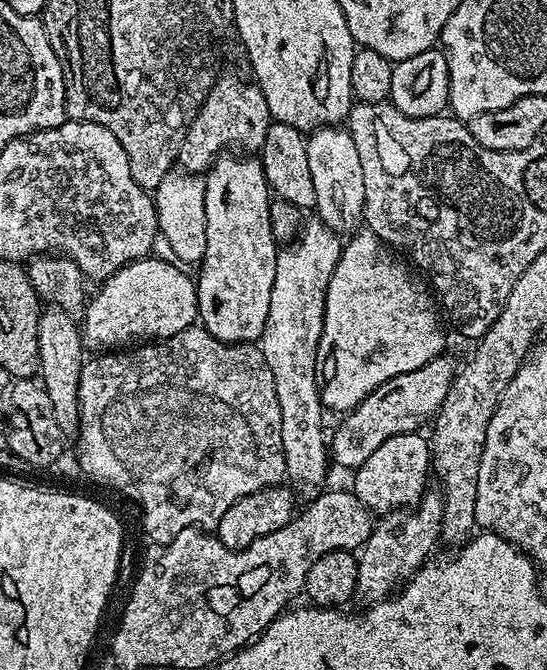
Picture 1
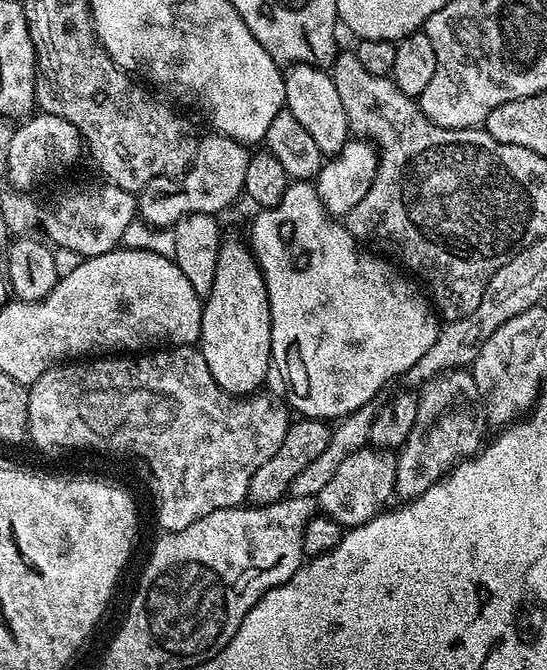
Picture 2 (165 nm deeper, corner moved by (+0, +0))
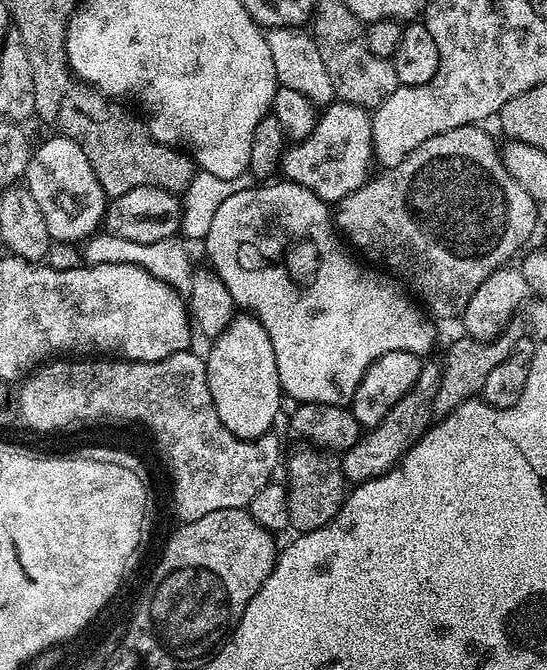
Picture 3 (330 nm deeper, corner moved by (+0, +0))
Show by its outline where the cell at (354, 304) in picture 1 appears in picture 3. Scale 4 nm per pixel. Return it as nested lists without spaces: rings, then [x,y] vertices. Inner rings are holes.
[[[281,179],[280,184],[272,183],[276,182],[268,182],[263,186],[253,186],[241,192],[230,194],[230,198],[226,198],[226,202],[222,202],[222,206],[218,206],[217,212],[214,213],[214,219],[210,221],[210,230],[203,238],[202,247],[204,247],[205,254],[208,255],[209,262],[212,263],[209,264],[211,271],[216,273],[216,277],[230,292],[233,305],[240,307],[241,304],[244,307],[241,309],[245,313],[255,316],[256,320],[270,334],[270,346],[274,346],[274,358],[278,366],[281,393],[287,399],[289,396],[290,399],[296,400],[292,402],[299,402],[300,404],[351,405],[354,390],[358,388],[358,382],[362,380],[372,363],[378,358],[382,358],[382,354],[390,354],[394,350],[406,350],[410,354],[423,357],[424,352],[430,351],[432,343],[436,340],[436,328],[431,324],[433,321],[430,319],[429,313],[391,275],[385,274],[383,271],[380,271],[381,273],[371,272],[370,269],[363,268],[359,264],[361,261],[349,251],[345,241],[338,235],[333,213],[326,201],[318,198],[310,190],[306,190],[306,186],[301,184],[291,184],[285,179]]]

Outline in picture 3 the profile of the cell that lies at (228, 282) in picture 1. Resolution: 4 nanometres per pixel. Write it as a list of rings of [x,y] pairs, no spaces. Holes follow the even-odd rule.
[[[251,314],[233,315],[232,321],[212,341],[212,349],[206,355],[208,366],[208,389],[212,395],[214,406],[218,410],[218,418],[222,418],[222,426],[230,430],[239,440],[257,440],[273,431],[272,423],[280,412],[280,379],[278,366],[274,358],[274,346],[270,346],[270,334]]]

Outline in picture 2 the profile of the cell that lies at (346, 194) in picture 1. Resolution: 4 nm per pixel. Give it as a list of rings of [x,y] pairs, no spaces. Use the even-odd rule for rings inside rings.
[[[299,62],[291,65],[284,72],[284,102],[287,112],[302,122],[325,157],[331,158],[344,149],[350,139],[346,110],[342,110],[342,98],[338,98],[338,90],[334,90],[332,77],[325,69]]]

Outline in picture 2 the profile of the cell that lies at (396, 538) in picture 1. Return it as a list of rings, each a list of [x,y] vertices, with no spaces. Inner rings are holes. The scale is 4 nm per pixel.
[[[453,370],[435,376],[419,389],[414,430],[396,456],[396,491],[401,501],[413,500],[447,476],[456,465],[480,451],[485,443],[486,416],[482,411],[482,393],[471,371]]]

